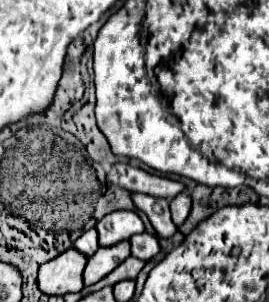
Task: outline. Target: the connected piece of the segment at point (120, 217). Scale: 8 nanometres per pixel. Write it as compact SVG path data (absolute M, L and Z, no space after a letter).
M114 211L96 223L100 247L112 247L134 233L144 233L144 223L134 211Z

